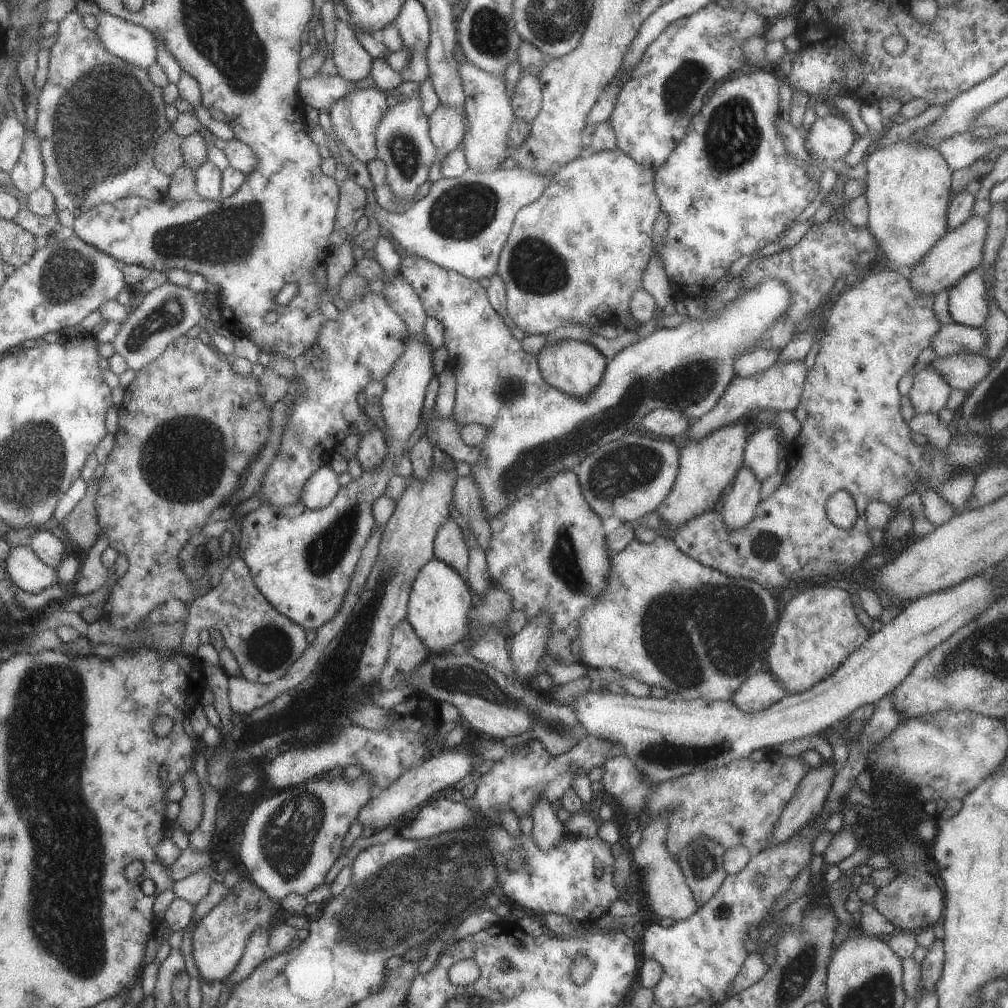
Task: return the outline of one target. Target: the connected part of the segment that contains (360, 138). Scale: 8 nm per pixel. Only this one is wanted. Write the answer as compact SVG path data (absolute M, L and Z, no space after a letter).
M353 88L345 92L343 96L337 98L335 103L328 109L329 120L331 121L331 132L335 138L347 148L347 152L364 165L376 158L375 149L375 128L377 122L383 118L383 114L388 110L387 98L382 92L374 88Z

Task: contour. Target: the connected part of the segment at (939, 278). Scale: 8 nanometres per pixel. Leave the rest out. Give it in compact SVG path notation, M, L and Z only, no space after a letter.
M971 212L965 222L961 222L957 228L947 231L944 236L937 240L933 248L921 258L917 266L911 270L901 270L909 286L919 294L931 294L935 297L937 292L945 288L953 287L969 270L980 269L982 262L983 242L987 230L987 216L980 216Z

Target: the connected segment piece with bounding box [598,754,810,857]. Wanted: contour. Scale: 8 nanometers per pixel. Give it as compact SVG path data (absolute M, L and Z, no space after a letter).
M625 754L611 756L602 764L603 774L598 782L609 796L617 800L623 814L633 814L645 808L648 817L653 818L653 814L659 810L670 810L665 845L670 855L676 855L681 848L693 842L693 838L705 836L719 842L725 850L743 846L751 857L765 849L765 842L779 814L795 794L805 772L810 769L805 762L801 762L799 756L780 754L759 762L746 757L733 760L727 766L689 772L651 788L645 786L641 774L637 774Z

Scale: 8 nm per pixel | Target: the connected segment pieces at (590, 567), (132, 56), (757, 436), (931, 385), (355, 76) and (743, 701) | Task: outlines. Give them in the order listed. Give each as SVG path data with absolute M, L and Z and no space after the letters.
M561 470L539 482L535 488L509 504L500 514L487 519L489 526L489 544L485 548L487 572L491 583L507 590L513 611L521 610L525 620L533 618L539 610L549 614L549 640L547 640L548 656L559 662L559 665L569 666L578 662L577 646L571 640L577 634L575 620L582 614L581 610L593 602L593 598L601 593L605 586L605 578L609 573L610 556L605 546L605 536L601 520L586 505L581 497L580 486L574 470Z
M99 10L95 19L98 24L93 32L95 32L95 36L99 38L101 46L103 46L109 54L123 60L123 62L145 70L149 68L151 64L156 63L156 38L153 38L153 34L150 34L145 28L123 20L123 18L113 16L113 14L105 12L105 10Z
M775 425L757 430L746 440L741 462L755 474L757 482L763 482L769 474L776 471L777 451L781 442L782 439L777 438Z
M925 367L913 375L913 380L907 398L915 414L935 413L936 415L946 408L951 388L945 378L933 370Z
M335 19L335 38L331 52L333 64L337 69L337 76L349 82L359 82L369 76L371 58L359 44L348 24Z
M758 671L741 682L741 686L733 692L730 702L741 712L755 713L769 708L787 694L788 688L777 678Z

